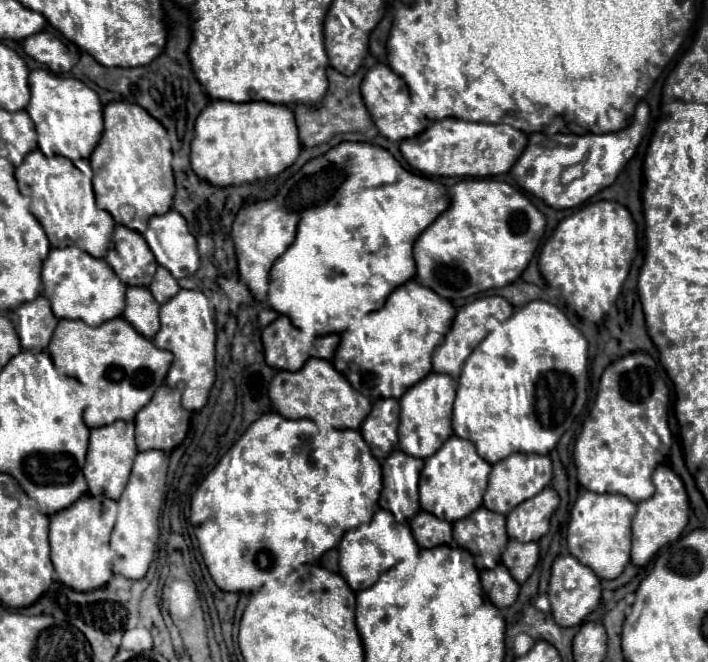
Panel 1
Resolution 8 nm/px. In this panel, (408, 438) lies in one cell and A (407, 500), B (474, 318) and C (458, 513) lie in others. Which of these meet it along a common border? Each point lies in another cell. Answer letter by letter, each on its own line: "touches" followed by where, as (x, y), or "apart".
A: touches (409, 454)
B: touches (444, 374)
C: touches (440, 447)

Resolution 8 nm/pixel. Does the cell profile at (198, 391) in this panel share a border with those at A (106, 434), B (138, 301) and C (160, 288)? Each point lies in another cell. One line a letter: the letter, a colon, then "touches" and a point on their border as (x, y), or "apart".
A: apart
B: touches (159, 322)
C: touches (172, 297)

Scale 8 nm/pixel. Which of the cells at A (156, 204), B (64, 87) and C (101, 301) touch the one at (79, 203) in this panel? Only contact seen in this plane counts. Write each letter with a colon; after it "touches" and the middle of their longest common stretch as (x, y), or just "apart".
A: touches (94, 191)
B: touches (55, 155)
C: touches (80, 250)

